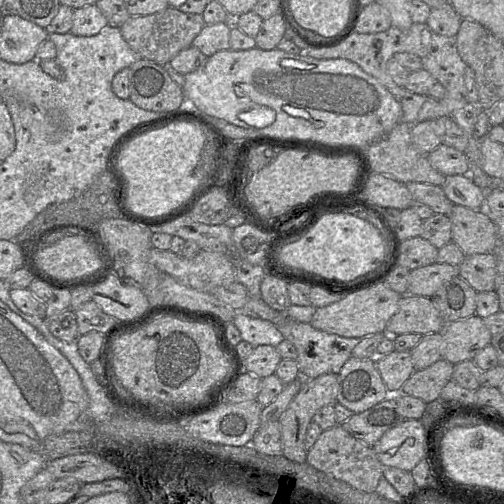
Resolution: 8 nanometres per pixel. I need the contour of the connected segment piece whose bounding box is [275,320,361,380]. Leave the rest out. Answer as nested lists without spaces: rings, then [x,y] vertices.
[[[286,320],[275,324],[286,340],[297,349],[296,361],[301,376],[305,380],[314,379],[323,374],[338,374],[345,362],[352,356],[352,350],[360,342],[358,338],[346,338],[314,328],[310,323],[297,320]]]

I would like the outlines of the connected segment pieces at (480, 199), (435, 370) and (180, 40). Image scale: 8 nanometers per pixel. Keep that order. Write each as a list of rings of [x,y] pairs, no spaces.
[[[469,175],[446,176],[442,189],[454,205],[473,210],[485,209],[486,192],[478,187]]]
[[[440,359],[425,369],[415,370],[400,393],[419,398],[425,403],[432,402],[440,398],[441,391],[452,379],[453,370],[454,364]]]
[[[174,7],[147,16],[130,17],[121,27],[124,40],[142,59],[158,65],[169,65],[182,50],[192,46],[195,37],[205,26],[202,15],[187,14]]]

